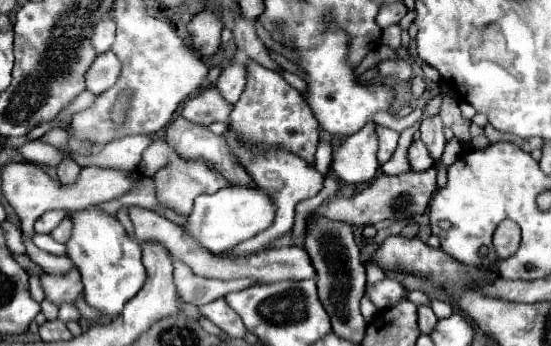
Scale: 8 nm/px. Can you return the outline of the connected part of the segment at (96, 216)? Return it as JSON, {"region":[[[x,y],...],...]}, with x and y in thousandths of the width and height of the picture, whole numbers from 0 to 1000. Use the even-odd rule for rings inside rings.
{"region":[[[156,604],[138,610],[131,621],[134,673],[123,714],[123,743],[134,754],[138,777],[149,795],[152,858],[163,887],[181,899],[185,910],[207,916],[218,910],[225,882],[250,853],[250,841],[265,818],[265,777],[258,766],[258,720],[254,702],[236,691],[218,650],[218,639],[189,610]]]}

